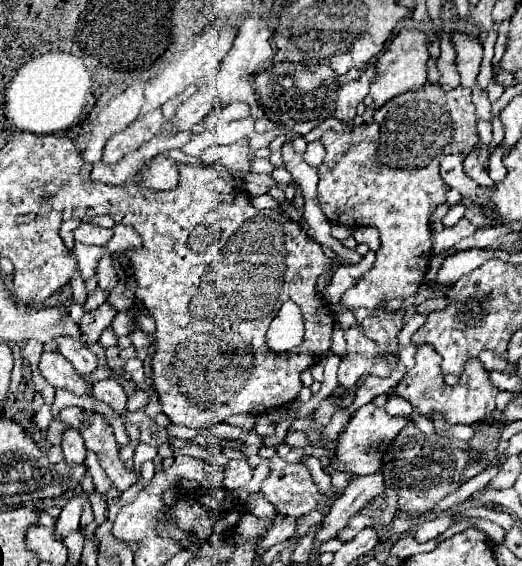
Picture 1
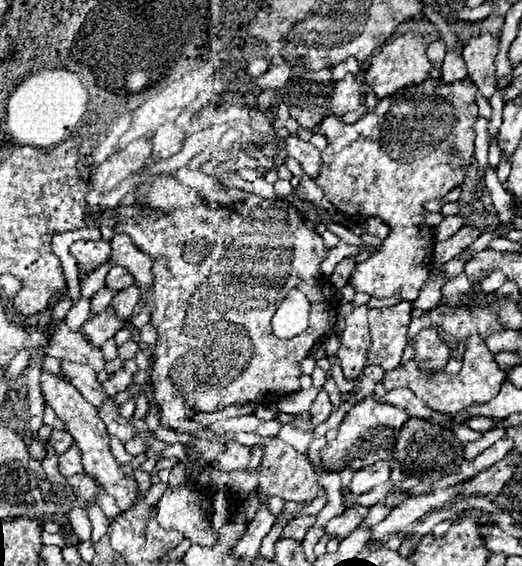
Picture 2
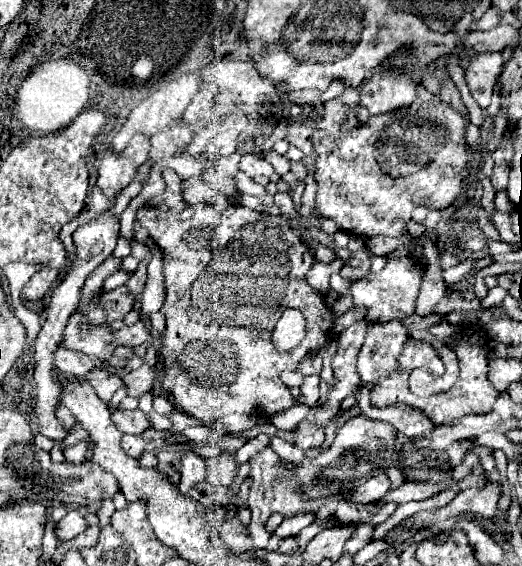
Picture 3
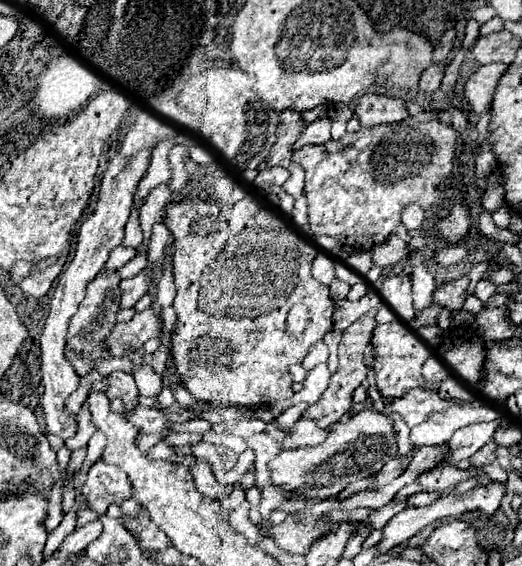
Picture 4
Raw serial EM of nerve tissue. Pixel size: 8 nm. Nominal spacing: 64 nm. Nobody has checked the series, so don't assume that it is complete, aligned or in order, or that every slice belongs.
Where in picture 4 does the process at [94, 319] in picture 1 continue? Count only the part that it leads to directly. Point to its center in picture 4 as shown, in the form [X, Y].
[133, 289]

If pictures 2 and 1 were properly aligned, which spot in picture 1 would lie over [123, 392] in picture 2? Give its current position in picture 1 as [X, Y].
[127, 378]

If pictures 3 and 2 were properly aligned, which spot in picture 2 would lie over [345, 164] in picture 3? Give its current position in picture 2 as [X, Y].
[349, 150]

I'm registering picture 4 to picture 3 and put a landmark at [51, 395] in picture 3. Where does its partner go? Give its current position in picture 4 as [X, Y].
[56, 390]

